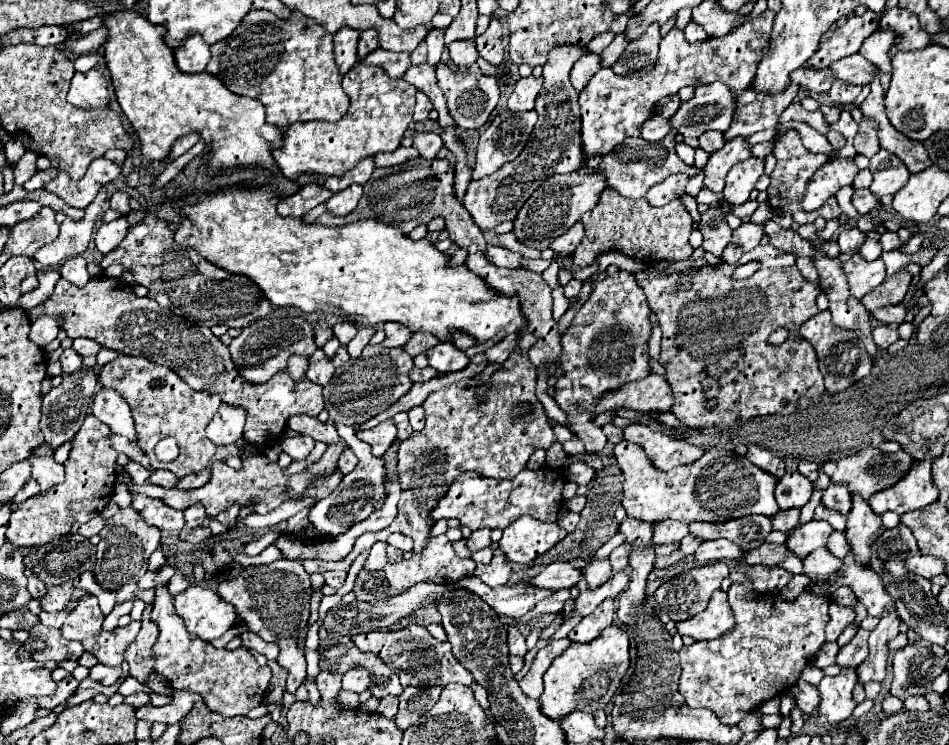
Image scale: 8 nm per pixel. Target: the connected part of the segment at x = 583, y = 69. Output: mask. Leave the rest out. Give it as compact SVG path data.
M586 52L586 54L574 64L574 68L572 68L572 72L570 72L570 82L572 82L574 90L576 90L576 92L582 92L582 90L586 88L588 80L590 80L598 70L600 70L600 56Z

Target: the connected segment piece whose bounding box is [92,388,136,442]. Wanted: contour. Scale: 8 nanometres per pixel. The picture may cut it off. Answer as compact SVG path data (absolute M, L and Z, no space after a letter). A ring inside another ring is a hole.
M100 388L92 400L92 412L98 420L110 426L112 434L120 434L136 442L136 428L128 404L110 388Z

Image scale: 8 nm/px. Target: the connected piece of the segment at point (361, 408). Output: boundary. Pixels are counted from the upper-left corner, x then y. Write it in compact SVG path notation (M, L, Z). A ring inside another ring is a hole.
M382 344L366 346L360 358L336 368L330 384L324 386L326 410L330 412L330 420L334 424L358 426L370 420L370 416L384 412L412 388L412 380L408 378L408 370L412 368L414 358L404 348L384 348Z

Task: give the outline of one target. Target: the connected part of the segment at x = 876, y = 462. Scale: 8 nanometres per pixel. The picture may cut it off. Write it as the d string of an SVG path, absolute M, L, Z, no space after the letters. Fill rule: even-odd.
M866 448L850 458L842 458L838 462L826 462L822 466L822 470L832 478L832 482L840 482L840 484L848 486L850 494L858 492L864 500L868 500L872 494L886 490L886 488L894 486L896 482L900 482L908 474L912 464L914 464L914 458L902 450L898 450L894 454L886 454L886 452L880 452L878 448Z

